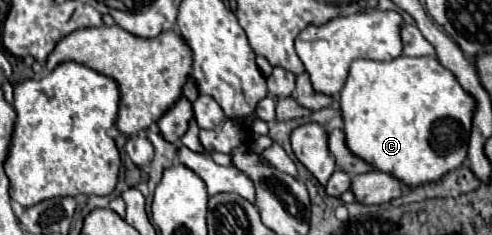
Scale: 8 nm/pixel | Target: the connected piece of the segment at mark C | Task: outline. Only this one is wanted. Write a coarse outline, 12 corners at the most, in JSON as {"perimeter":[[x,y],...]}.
{"perimeter":[[435,57],[357,59],[347,149],[409,187],[467,157],[475,101]]}

